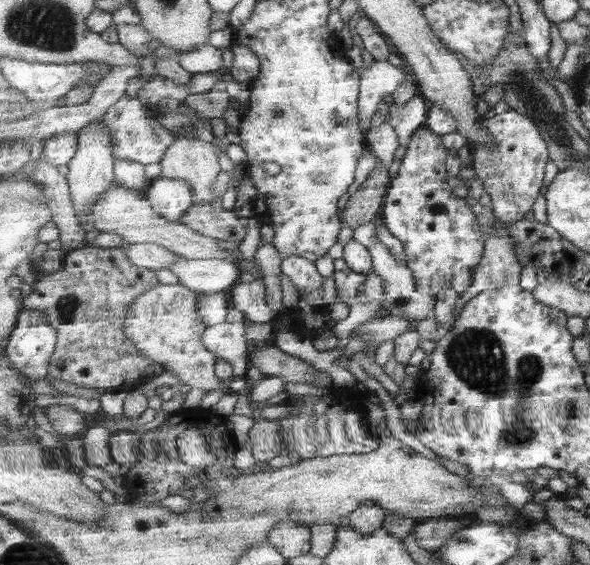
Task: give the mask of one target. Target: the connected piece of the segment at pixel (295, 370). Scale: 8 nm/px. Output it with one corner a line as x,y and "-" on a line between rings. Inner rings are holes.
275,345
268,346
268,348
263,348
262,350
251,348
251,365
255,365
261,374
277,376
284,382
289,381
289,383
311,384
316,379
316,373
318,372
318,369
315,369
311,364
303,361
299,357
281,351

